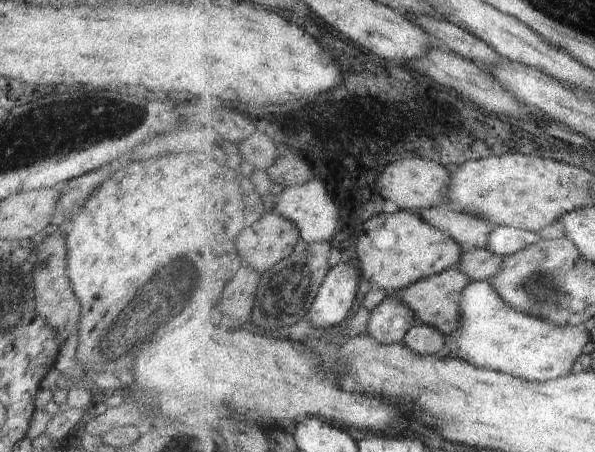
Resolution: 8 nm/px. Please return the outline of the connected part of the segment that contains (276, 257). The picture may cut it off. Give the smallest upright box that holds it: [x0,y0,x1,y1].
[237,210,302,274]

